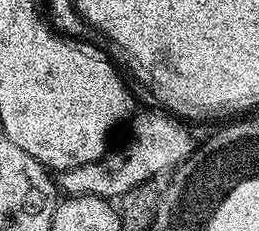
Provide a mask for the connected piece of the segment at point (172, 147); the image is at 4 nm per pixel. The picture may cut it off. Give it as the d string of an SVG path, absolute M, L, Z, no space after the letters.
M142 111L138 115L137 112L129 120L130 140L127 141L123 151L107 150L106 154L88 165L80 165L61 172L56 179L57 186L67 196L95 195L101 199L114 201L124 193L128 193L128 189L153 177L156 173L156 161L169 165L185 164L196 147L196 142L194 143L189 129L186 128L189 126L175 118L173 114L161 114Z

